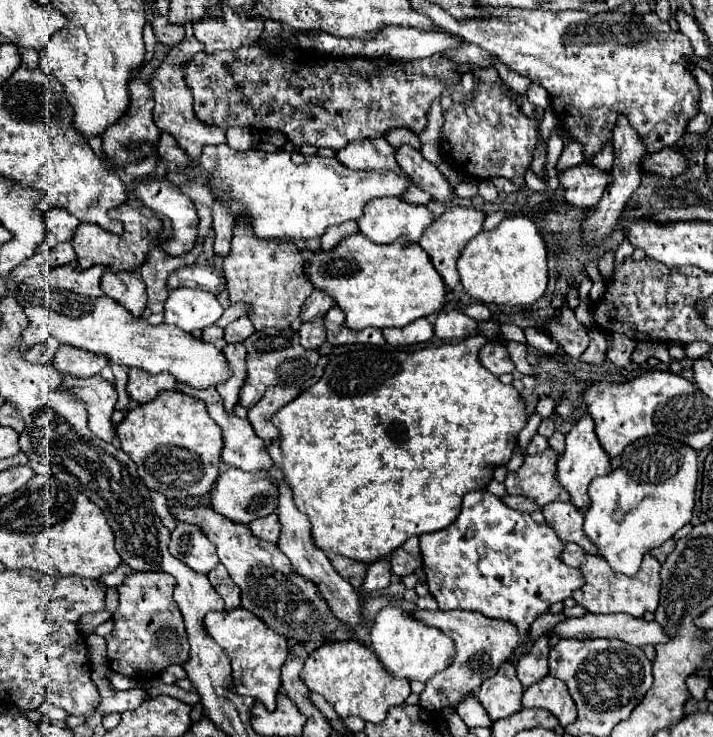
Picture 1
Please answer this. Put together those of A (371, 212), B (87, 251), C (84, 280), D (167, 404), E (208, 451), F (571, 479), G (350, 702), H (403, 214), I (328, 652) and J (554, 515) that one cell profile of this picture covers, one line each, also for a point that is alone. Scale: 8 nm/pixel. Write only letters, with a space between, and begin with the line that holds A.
A H
B
C
D E
F
G I
J

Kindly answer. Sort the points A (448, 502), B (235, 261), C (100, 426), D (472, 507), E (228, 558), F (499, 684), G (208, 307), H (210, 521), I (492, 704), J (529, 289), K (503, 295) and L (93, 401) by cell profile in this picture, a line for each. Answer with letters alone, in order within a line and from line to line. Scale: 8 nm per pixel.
A
B
C L
D
E H
F I
G
J K

